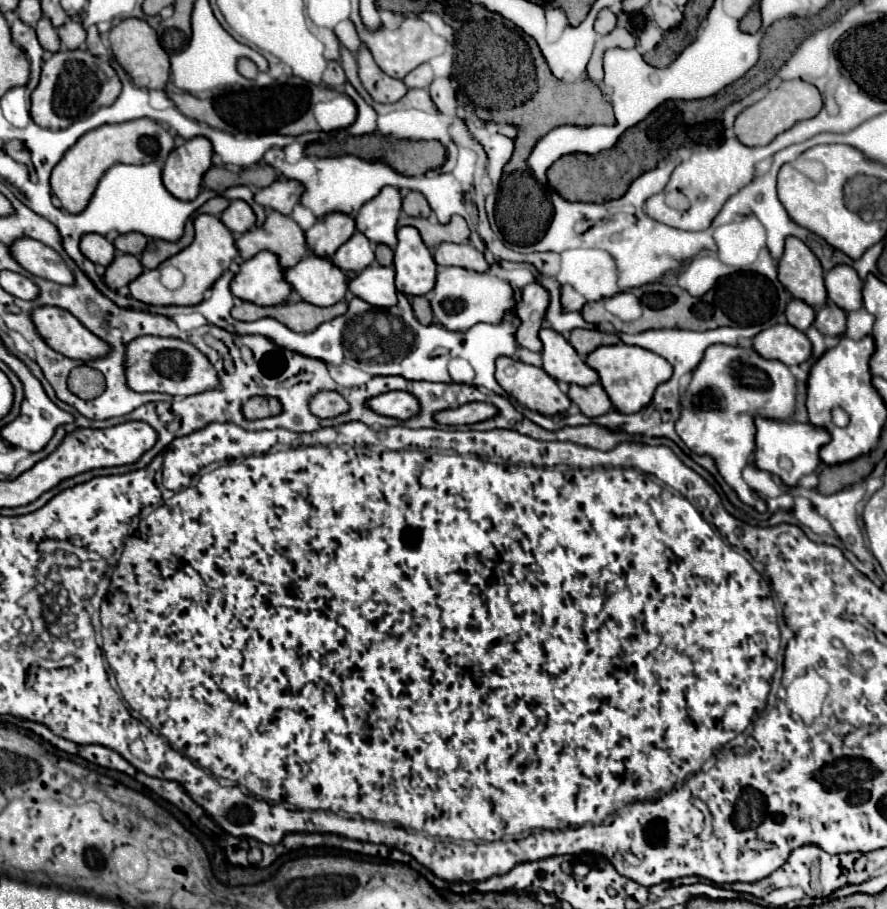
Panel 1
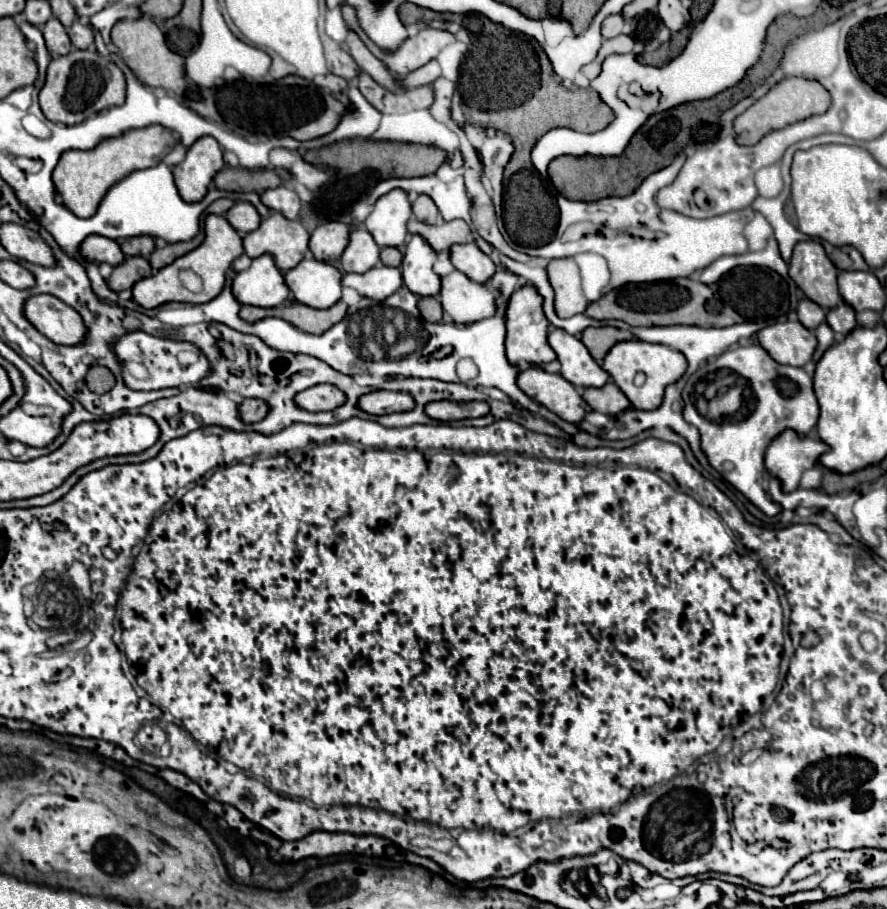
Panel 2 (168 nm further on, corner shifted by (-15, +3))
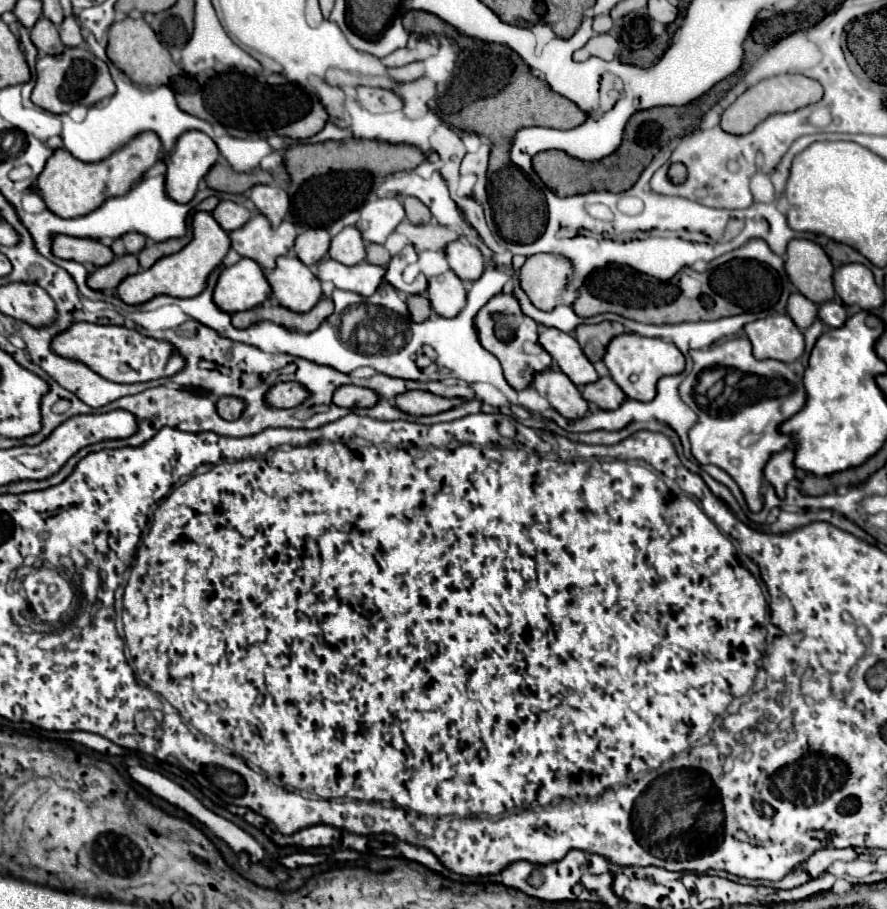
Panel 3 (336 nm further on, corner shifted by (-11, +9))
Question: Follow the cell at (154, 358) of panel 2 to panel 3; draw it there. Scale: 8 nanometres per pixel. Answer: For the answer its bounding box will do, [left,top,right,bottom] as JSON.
[52,323,186,383]

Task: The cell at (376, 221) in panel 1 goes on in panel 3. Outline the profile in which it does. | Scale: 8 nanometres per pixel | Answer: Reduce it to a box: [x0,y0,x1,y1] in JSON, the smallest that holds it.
[356,197,406,243]

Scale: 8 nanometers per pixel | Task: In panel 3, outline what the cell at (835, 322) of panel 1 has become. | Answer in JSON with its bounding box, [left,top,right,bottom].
[818,301,846,327]

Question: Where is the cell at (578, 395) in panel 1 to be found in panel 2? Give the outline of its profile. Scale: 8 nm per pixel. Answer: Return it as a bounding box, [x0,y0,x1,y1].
[582,381,630,415]

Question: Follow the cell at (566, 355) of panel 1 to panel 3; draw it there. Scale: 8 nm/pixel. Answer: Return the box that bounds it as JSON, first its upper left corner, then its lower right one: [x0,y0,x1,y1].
[538,327,598,387]

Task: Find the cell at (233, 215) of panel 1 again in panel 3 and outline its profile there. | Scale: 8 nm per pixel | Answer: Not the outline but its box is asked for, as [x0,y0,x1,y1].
[212,201,250,233]

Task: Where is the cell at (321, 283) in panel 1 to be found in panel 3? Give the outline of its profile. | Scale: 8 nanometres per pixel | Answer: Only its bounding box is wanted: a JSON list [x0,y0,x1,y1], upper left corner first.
[268,255,322,313]

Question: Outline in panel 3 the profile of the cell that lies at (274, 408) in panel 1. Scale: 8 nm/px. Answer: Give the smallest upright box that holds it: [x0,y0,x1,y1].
[216,397,246,421]

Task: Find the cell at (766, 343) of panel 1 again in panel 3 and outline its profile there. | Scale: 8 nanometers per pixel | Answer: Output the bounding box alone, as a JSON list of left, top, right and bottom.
[744,315,804,363]

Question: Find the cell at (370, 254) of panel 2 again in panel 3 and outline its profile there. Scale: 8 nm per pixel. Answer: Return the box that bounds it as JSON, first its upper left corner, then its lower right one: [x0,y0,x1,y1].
[328,227,366,265]

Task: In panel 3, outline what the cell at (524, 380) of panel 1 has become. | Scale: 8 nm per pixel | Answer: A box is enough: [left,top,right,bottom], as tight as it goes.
[532,369,588,419]

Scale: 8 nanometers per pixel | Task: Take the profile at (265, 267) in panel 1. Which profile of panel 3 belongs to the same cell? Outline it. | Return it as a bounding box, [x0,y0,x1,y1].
[214,259,272,313]

